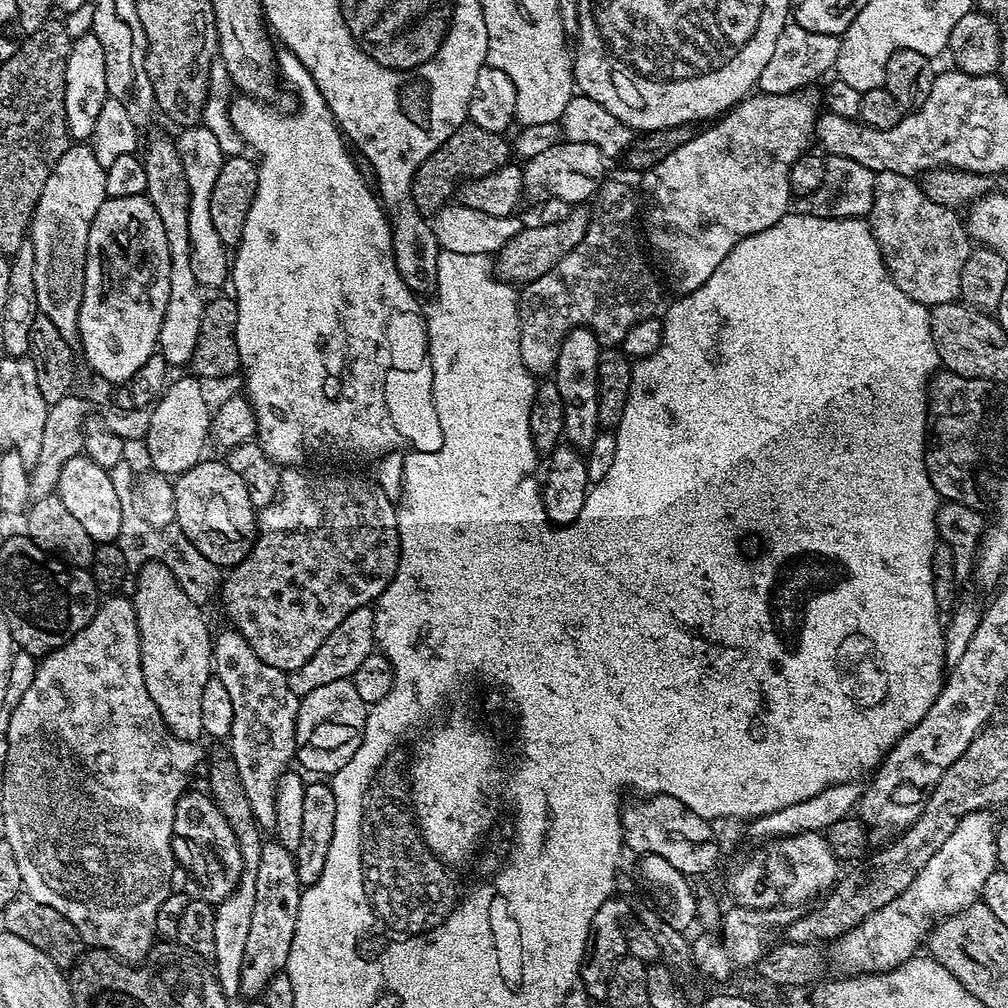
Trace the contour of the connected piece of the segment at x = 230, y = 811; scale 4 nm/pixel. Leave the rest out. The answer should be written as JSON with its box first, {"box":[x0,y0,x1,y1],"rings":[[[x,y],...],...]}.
{"box":[208,758,262,1002],"rings":[[[230,758],[216,760],[208,774],[212,786],[210,794],[222,810],[230,830],[234,830],[234,838],[238,840],[238,846],[242,850],[242,862],[244,863],[239,884],[221,904],[215,905],[214,950],[210,957],[218,986],[222,986],[222,994],[232,1002],[235,1001],[235,996],[241,995],[242,954],[246,954],[246,937],[250,935],[250,918],[254,918],[256,875],[262,854],[262,837],[260,837],[262,829],[250,810],[250,802],[246,802],[246,790],[242,790],[242,782],[238,778],[238,770],[234,766],[234,762]]]}

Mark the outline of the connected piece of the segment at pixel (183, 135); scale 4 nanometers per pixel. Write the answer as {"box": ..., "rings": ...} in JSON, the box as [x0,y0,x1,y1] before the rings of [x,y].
{"box":[174,122,230,290],"rings":[[[201,122],[193,124],[191,126],[184,126],[179,129],[180,137],[175,137],[174,143],[178,150],[178,158],[182,158],[182,170],[186,174],[186,182],[188,183],[188,189],[190,190],[190,267],[194,270],[194,278],[198,278],[201,289],[209,290],[208,288],[216,288],[212,290],[220,290],[220,288],[229,283],[230,280],[230,252],[226,245],[222,242],[222,238],[218,238],[218,233],[214,231],[214,221],[210,219],[210,190],[214,190],[214,182],[218,179],[218,170],[222,170],[226,157],[224,156],[222,149],[218,146],[218,141],[214,138],[213,131],[209,130],[207,126]]]}

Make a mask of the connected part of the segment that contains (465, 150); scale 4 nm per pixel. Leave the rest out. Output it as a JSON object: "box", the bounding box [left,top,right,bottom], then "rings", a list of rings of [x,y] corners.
{"box":[411,120,512,218],"rings":[[[469,120],[454,130],[446,142],[430,154],[430,158],[426,158],[412,179],[411,198],[420,215],[425,218],[433,217],[439,209],[451,201],[457,188],[464,181],[488,175],[509,163],[512,146],[506,138],[503,133],[484,130]]]}

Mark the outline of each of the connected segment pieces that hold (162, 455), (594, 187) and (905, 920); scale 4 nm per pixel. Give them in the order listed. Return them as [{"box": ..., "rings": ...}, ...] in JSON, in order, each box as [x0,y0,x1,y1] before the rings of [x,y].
[{"box":[144,375,212,478],"rings":[[[187,375],[176,379],[163,389],[149,413],[144,439],[149,467],[169,478],[180,475],[198,464],[209,439],[212,410],[210,406],[208,408],[203,383],[197,377]]]},{"box":[523,140,606,206],"rings":[[[562,140],[545,149],[544,153],[539,153],[537,157],[525,161],[523,195],[534,201],[534,204],[541,204],[548,199],[564,200],[571,206],[587,203],[597,195],[606,178],[604,165],[606,159],[598,147],[590,143]]]},{"box":[830,810,998,973],"rings":[[[988,810],[971,812],[954,826],[954,834],[942,842],[938,854],[918,870],[918,878],[902,890],[894,902],[886,902],[882,910],[874,910],[858,926],[836,937],[831,945],[830,958],[840,966],[841,973],[882,973],[917,955],[919,946],[927,937],[937,918],[952,916],[977,903],[986,878],[997,871],[996,832],[998,820]]]}]

